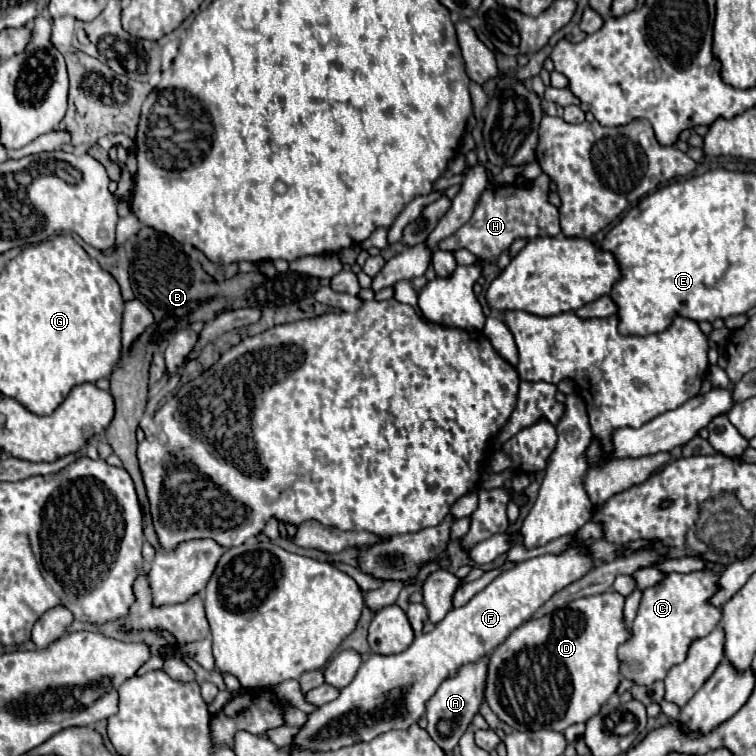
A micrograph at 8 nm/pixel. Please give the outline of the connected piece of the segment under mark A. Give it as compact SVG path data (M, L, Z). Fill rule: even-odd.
M487 656L481 658L475 664L463 666L455 678L445 680L439 690L427 700L425 704L425 718L427 718L427 734L445 750L451 752L459 736L465 732L467 724L473 720L473 716L479 712L479 704L483 702L483 676L487 676Z

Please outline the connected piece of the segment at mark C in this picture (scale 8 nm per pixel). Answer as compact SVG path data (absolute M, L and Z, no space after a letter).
M707 570L689 574L667 574L655 588L643 590L643 598L633 624L629 626L629 640L617 650L621 660L619 672L633 684L649 686L663 680L667 672L687 658L693 640L707 636L719 624L719 608L707 604L711 592L717 588L719 576Z

